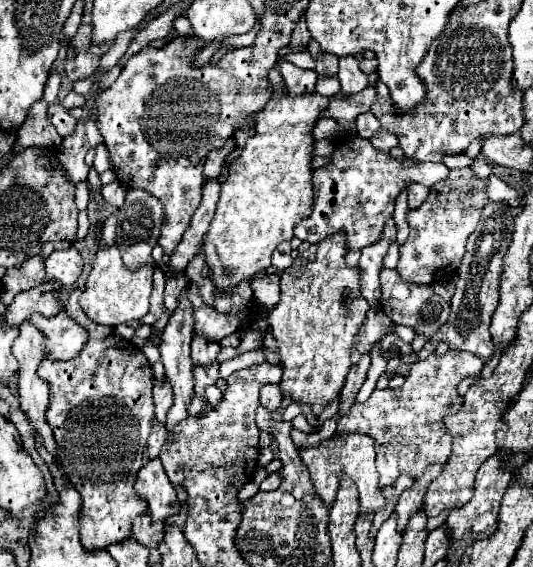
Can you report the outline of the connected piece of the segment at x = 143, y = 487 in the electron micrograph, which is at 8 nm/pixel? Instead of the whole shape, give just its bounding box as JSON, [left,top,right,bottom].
[134,459,180,521]

